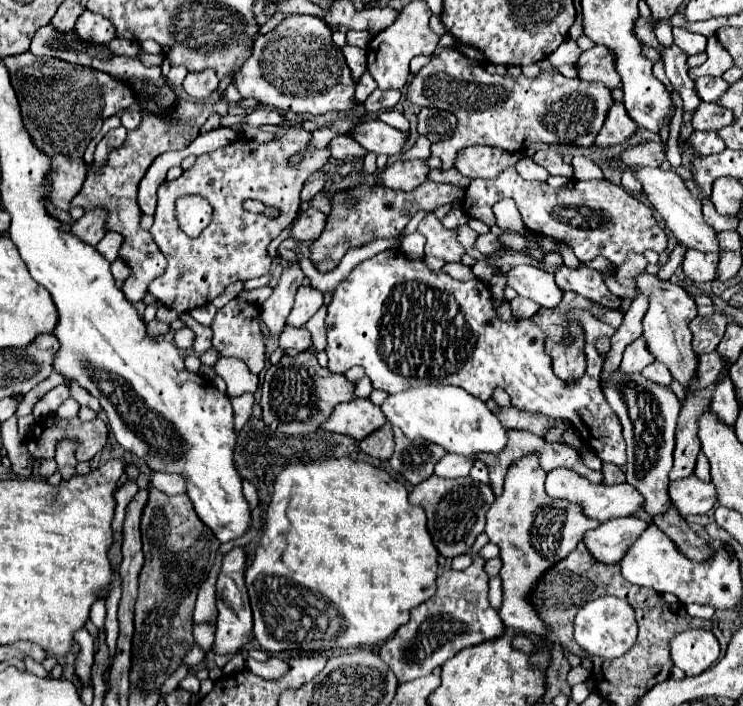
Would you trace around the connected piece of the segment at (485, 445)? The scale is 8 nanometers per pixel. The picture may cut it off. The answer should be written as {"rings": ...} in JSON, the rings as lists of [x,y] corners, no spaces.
{"rings":[[[425,385],[407,389],[387,397],[381,405],[385,417],[397,425],[407,437],[423,437],[425,441],[445,447],[449,453],[473,457],[475,453],[499,453],[507,443],[507,429],[487,409],[483,401],[453,385]]]}

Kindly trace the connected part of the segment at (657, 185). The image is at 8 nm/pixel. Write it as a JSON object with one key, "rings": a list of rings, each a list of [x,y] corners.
{"rings":[[[611,157],[607,161],[607,169],[611,169],[611,171],[631,171],[637,177],[637,181],[641,181],[643,193],[645,193],[649,205],[661,215],[661,219],[665,221],[665,225],[677,237],[679,243],[687,245],[689,249],[697,249],[697,251],[721,253],[721,249],[717,247],[717,233],[703,221],[699,199],[689,193],[689,189],[685,187],[685,183],[681,181],[679,175],[675,175],[673,171],[663,171],[659,167],[627,165],[627,163],[623,163],[623,161],[615,159],[615,157]]]}

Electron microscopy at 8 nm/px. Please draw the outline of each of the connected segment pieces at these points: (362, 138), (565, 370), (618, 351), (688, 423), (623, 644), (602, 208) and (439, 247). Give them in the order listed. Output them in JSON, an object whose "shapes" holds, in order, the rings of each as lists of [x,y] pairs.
{"shapes":[[[[379,120],[361,123],[353,131],[349,131],[349,135],[367,151],[383,155],[399,155],[407,141],[406,133],[401,133]]],[[[565,293],[559,307],[555,309],[541,309],[537,317],[533,317],[533,321],[543,329],[545,333],[545,353],[551,357],[553,361],[553,371],[559,379],[567,381],[567,379],[579,379],[585,373],[585,353],[583,353],[583,329],[577,323],[567,323],[565,319],[565,311],[573,309],[573,307],[581,307],[581,309],[591,309],[593,301],[577,295],[577,293]]],[[[639,295],[639,297],[631,303],[631,307],[627,309],[621,327],[619,327],[619,329],[615,331],[615,335],[613,335],[613,345],[611,345],[609,357],[607,357],[605,367],[603,367],[603,373],[601,373],[601,379],[603,379],[603,381],[613,373],[613,369],[619,367],[621,355],[623,355],[623,351],[625,351],[625,345],[631,343],[631,341],[635,341],[635,337],[641,337],[641,333],[643,333],[641,321],[643,321],[645,311],[647,311],[647,299],[643,299],[643,295]]],[[[713,385],[705,391],[697,391],[695,397],[685,399],[681,407],[681,415],[677,419],[677,433],[675,433],[675,451],[673,451],[673,469],[669,471],[669,479],[685,479],[693,475],[695,459],[701,451],[701,443],[697,437],[697,419],[709,407],[713,395]]],[[[606,595],[585,603],[575,615],[575,641],[591,655],[615,659],[627,653],[637,641],[638,625],[634,609],[623,599]]],[[[509,167],[497,175],[497,179],[473,179],[463,197],[463,209],[469,217],[483,221],[485,225],[495,225],[493,205],[501,199],[513,199],[521,211],[525,227],[537,235],[551,237],[573,249],[575,257],[589,263],[597,255],[621,265],[627,253],[643,253],[653,249],[657,253],[665,251],[667,235],[657,225],[649,205],[641,203],[629,195],[623,187],[601,179],[601,181],[577,181],[571,179],[559,189],[551,189],[545,181],[525,181],[519,177],[515,167]]],[[[429,213],[417,227],[421,235],[425,235],[425,255],[435,255],[451,263],[459,263],[461,257],[465,255],[465,249],[457,241],[457,231],[455,229],[445,229],[441,227],[441,221]]]]}

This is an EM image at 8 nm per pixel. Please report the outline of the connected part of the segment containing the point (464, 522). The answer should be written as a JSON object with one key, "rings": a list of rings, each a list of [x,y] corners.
{"rings":[[[437,475],[429,477],[427,481],[415,485],[409,495],[409,503],[419,505],[425,509],[427,515],[427,529],[437,547],[437,551],[451,559],[455,555],[463,555],[471,549],[475,537],[485,529],[485,513],[489,511],[495,495],[489,485],[475,483],[471,477],[463,479],[441,479]]]}

